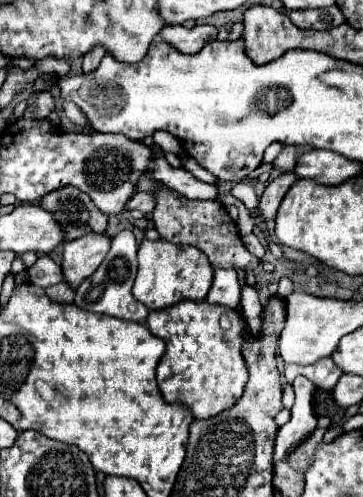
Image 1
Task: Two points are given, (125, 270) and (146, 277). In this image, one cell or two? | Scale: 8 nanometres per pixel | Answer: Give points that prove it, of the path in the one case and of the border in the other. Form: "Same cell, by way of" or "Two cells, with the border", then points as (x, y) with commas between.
Two cells, with the border (138, 245), (138, 270), (133, 284), (132, 297), (135, 297), (137, 300), (139, 300), (139, 302), (142, 302), (150, 311)

